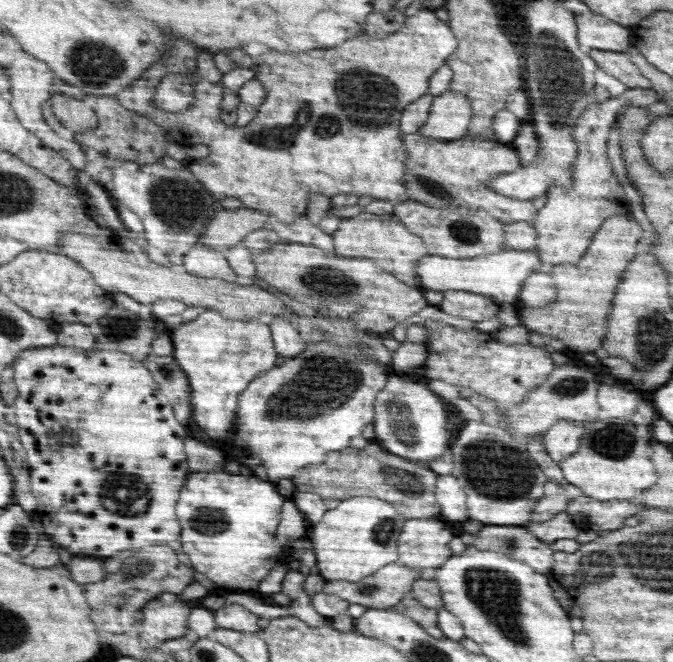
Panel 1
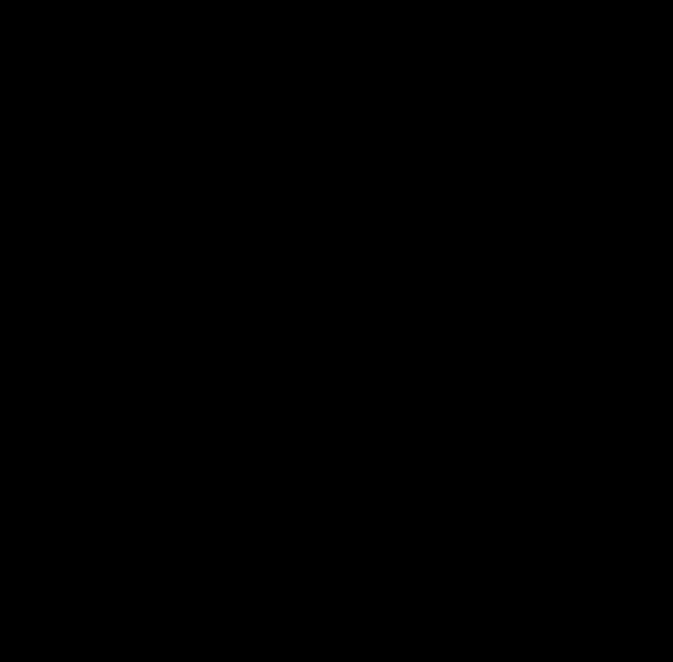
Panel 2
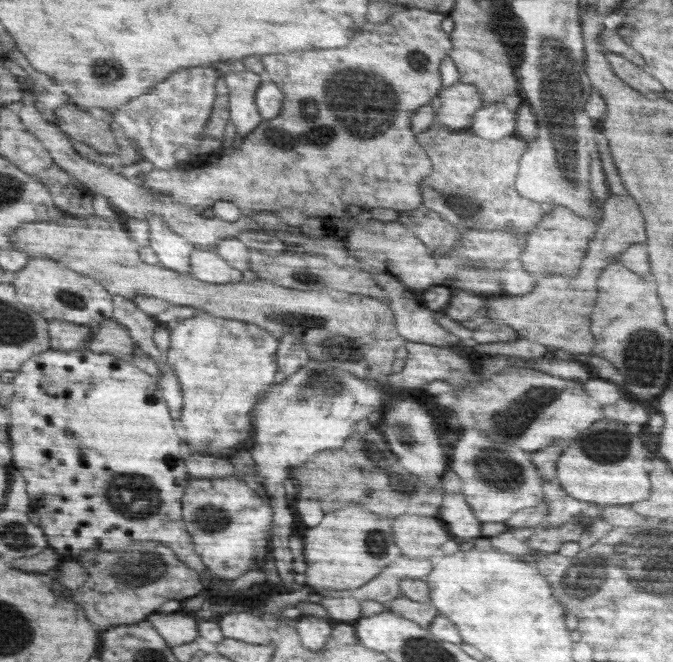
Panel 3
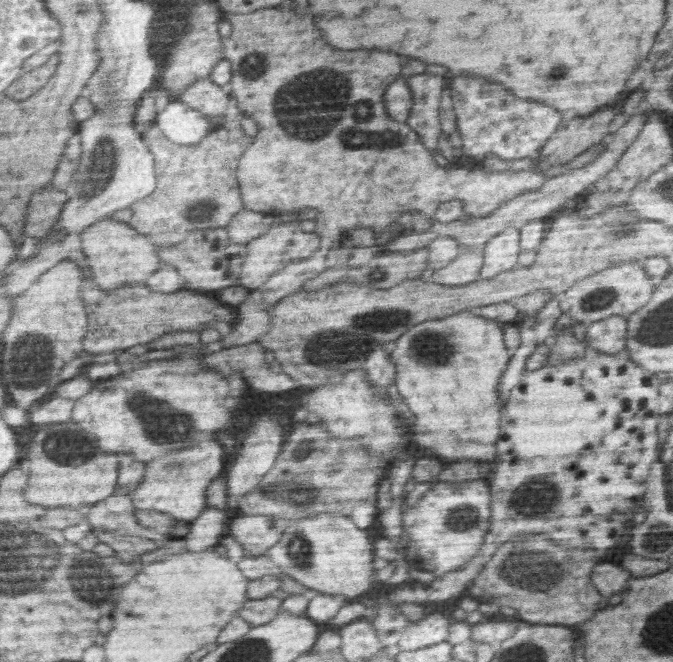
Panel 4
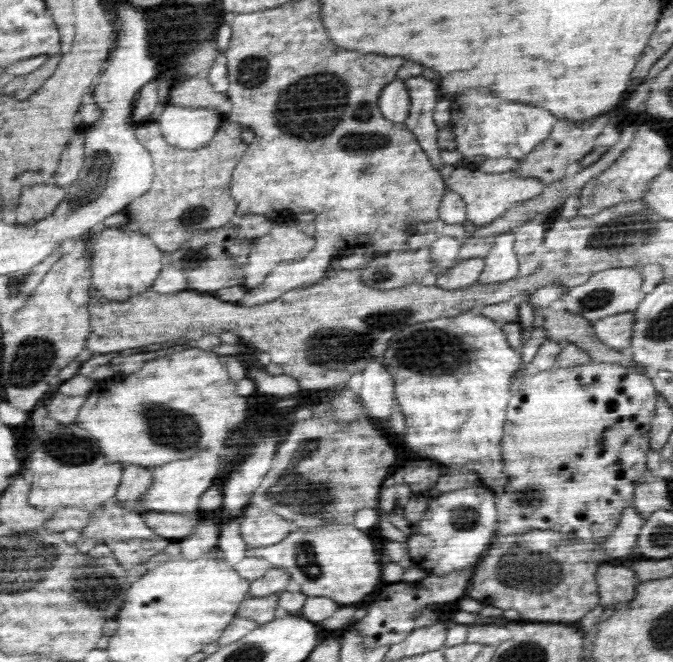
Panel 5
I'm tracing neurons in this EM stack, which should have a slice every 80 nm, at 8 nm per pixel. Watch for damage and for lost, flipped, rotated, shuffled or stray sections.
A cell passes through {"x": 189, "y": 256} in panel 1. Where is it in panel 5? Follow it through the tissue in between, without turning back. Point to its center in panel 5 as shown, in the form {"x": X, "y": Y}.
{"x": 465, "y": 274}

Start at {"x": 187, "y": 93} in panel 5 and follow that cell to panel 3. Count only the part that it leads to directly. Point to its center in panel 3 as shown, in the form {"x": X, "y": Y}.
{"x": 459, "y": 103}

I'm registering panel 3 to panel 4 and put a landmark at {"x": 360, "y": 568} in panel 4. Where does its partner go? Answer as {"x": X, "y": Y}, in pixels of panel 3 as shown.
{"x": 312, "y": 568}

